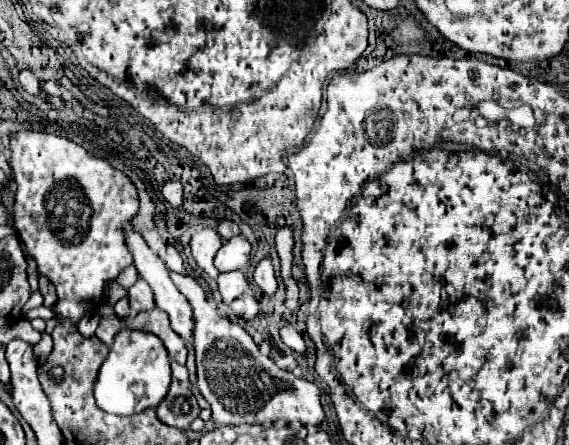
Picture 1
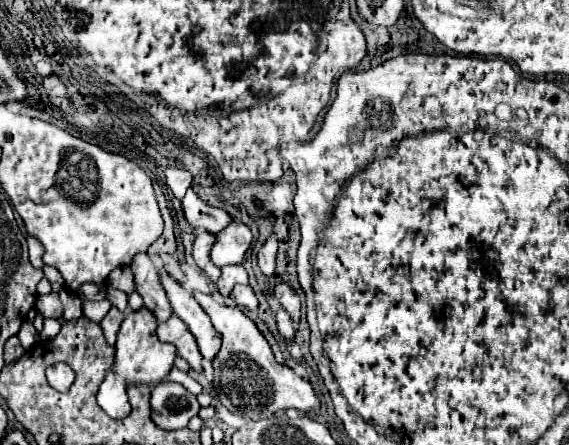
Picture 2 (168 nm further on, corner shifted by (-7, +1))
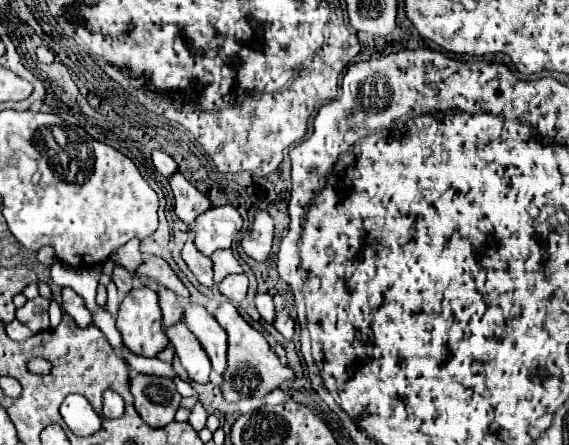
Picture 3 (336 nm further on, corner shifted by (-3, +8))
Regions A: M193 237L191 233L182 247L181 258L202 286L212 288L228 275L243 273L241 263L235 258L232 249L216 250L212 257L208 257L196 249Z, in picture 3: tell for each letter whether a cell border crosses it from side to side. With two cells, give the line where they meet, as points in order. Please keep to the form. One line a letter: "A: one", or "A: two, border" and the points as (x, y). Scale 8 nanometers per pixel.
A: two, border (211, 257), (212, 279), (216, 284)

